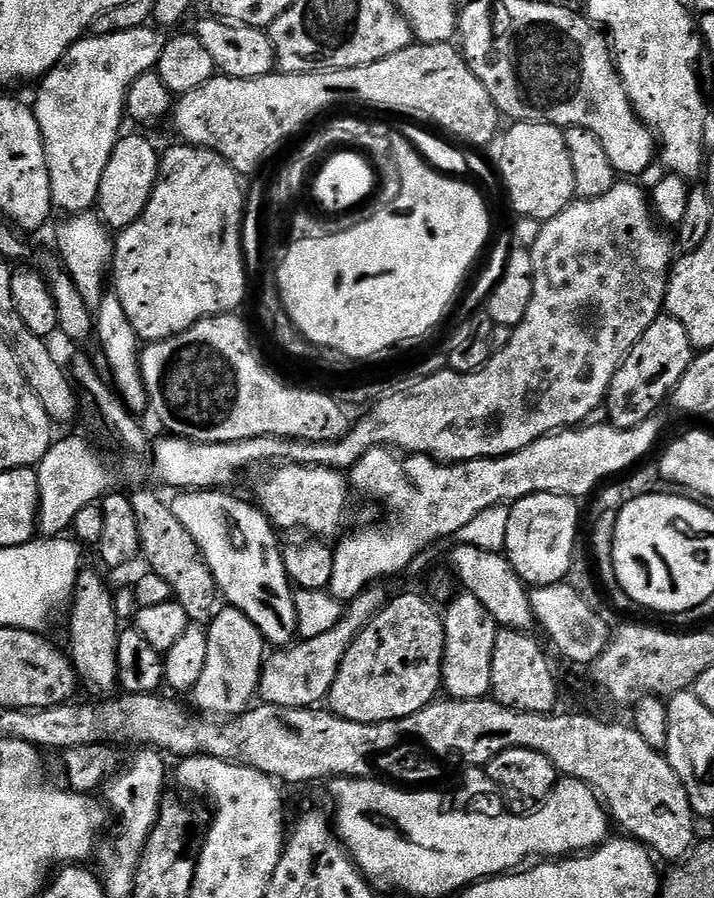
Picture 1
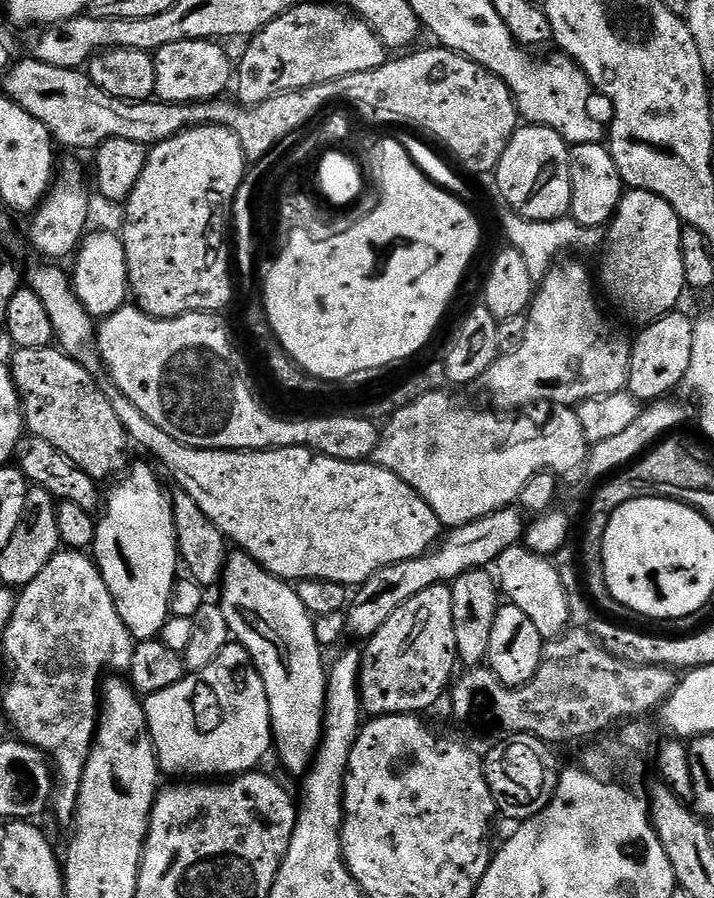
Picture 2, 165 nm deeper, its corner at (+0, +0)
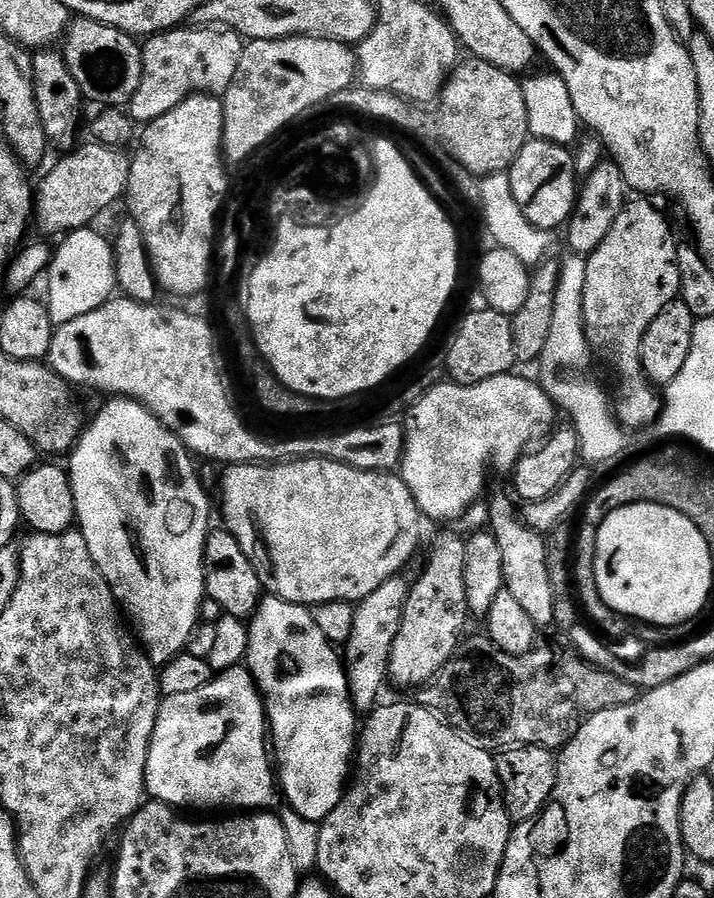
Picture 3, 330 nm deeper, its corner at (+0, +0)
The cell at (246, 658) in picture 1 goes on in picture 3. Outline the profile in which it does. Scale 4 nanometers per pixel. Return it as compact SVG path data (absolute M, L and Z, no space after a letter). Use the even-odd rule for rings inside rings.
M247 667L231 668L225 672L213 675L212 681L202 690L194 690L190 694L178 694L177 696L165 696L161 699L158 718L154 726L154 734L148 751L146 762L146 774L144 775L144 786L147 795L153 801L161 804L169 804L177 810L188 810L184 808L232 808L228 810L264 810L269 807L272 800L272 788L274 792L274 764L270 759L270 733L264 714L264 701L260 695L260 689L256 686L251 672Z

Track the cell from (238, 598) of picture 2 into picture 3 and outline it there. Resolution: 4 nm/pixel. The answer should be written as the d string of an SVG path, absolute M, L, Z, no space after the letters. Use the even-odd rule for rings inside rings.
M268 594L261 599L256 611L252 613L247 621L248 625L248 655L246 657L246 667L256 681L257 688L260 689L260 695L264 701L264 714L268 731L270 733L270 748L274 753L274 764L278 769L278 788L284 791L284 796L288 799L288 804L304 820L324 821L332 813L334 806L344 796L344 789L350 780L350 769L354 764L354 753L358 743L358 713L352 706L352 700L348 697L348 676L344 673L342 656L339 651L328 641L326 634L318 630L318 625L314 623L311 611L303 604L286 602L282 598Z

